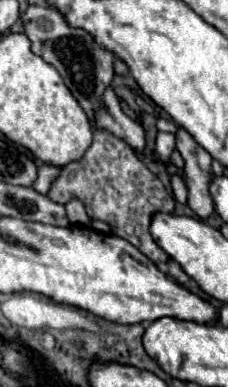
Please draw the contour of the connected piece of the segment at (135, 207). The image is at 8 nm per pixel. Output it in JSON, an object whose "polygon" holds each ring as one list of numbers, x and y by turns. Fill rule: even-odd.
{"polygon":[[94,127,94,143,84,153,84,159,80,159,76,165,62,167,62,173,52,183,48,197,56,203,68,203,70,199,78,197,84,203,90,219,108,223,114,235,128,239,148,259,154,263,166,263,170,259,170,255,154,243,148,229,154,213,174,213,176,201,168,195,158,177,150,173,148,167,134,155,132,147,110,131,100,131]]}

